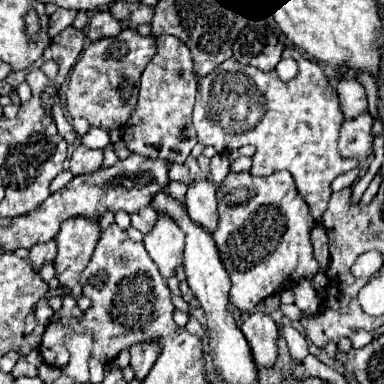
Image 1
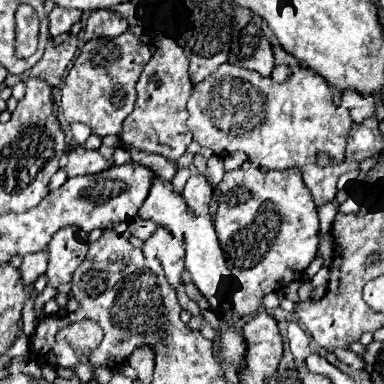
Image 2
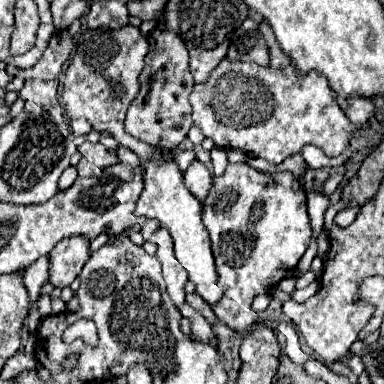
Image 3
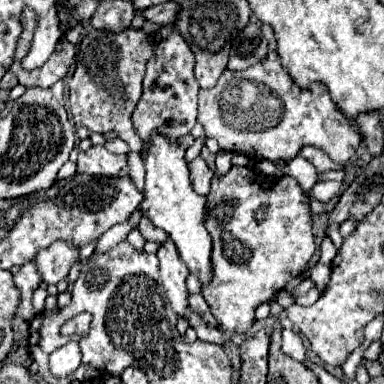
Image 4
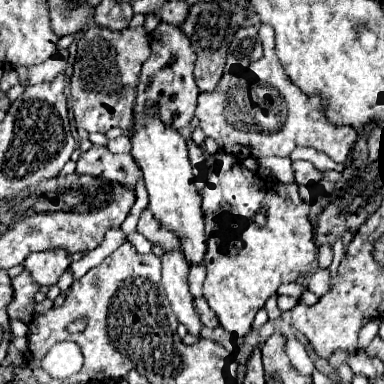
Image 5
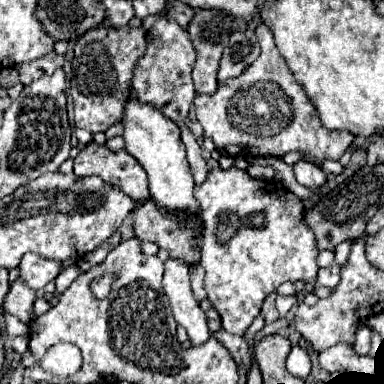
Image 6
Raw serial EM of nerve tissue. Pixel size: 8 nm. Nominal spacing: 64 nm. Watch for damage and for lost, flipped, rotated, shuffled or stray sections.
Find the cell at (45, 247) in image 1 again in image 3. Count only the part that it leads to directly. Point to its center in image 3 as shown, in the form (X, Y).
(35, 277)

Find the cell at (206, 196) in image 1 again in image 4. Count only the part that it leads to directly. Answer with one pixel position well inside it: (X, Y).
(201, 175)

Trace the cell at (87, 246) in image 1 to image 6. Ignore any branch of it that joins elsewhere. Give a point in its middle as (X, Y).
(37, 272)

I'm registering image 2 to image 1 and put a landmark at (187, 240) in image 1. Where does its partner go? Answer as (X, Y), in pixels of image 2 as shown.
(191, 237)

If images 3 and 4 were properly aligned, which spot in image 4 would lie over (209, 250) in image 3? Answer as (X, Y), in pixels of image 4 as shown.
(213, 254)

